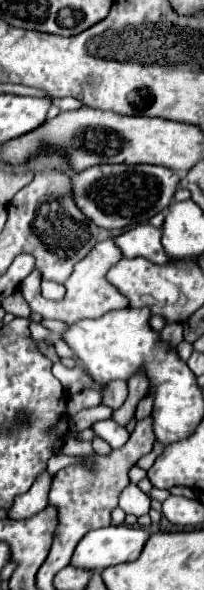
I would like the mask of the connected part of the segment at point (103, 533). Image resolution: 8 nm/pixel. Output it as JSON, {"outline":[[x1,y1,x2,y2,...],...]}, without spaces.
{"outline":[[122,523,116,527,110,525,94,529,78,543,70,565,102,571,112,565,134,561,142,553,146,539,150,539,150,531,138,525,130,527]]}

